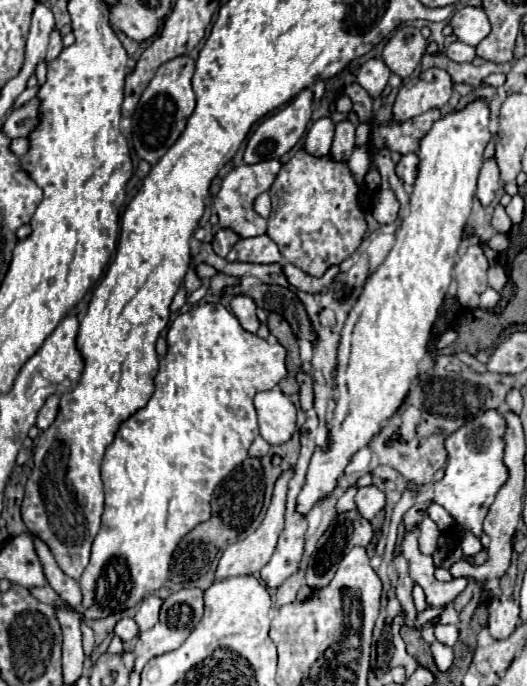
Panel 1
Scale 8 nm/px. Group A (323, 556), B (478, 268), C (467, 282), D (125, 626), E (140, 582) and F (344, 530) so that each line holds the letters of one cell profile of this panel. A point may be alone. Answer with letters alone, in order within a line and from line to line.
A F
B C
D
E

